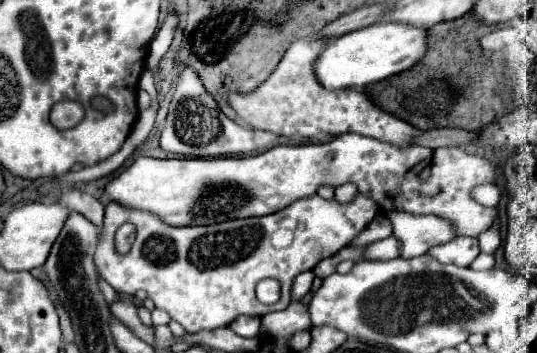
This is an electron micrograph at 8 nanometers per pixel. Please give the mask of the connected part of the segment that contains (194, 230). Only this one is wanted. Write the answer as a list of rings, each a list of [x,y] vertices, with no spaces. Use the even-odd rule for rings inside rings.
[[[318,195],[308,199],[300,199],[288,205],[284,211],[264,215],[264,217],[248,217],[248,219],[232,219],[224,223],[204,225],[204,227],[170,227],[158,215],[150,211],[136,211],[124,207],[120,203],[110,201],[106,205],[104,225],[100,231],[100,243],[94,255],[94,263],[102,275],[102,279],[112,285],[116,293],[134,295],[138,289],[144,289],[148,297],[154,301],[158,309],[164,309],[174,321],[178,321],[188,333],[196,333],[200,329],[218,329],[228,327],[240,315],[266,315],[270,311],[282,311],[290,303],[292,281],[302,271],[312,271],[322,259],[336,255],[342,247],[346,247],[368,223],[376,217],[380,207],[372,199],[364,199],[364,195],[356,195],[356,199],[348,205],[338,203],[336,199],[326,201]],[[134,223],[136,225],[136,241],[128,255],[118,255],[114,249],[114,233],[120,225]],[[262,279],[278,279],[282,283],[282,297],[274,305],[262,305],[256,299],[254,287]]]

